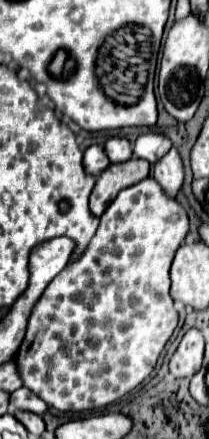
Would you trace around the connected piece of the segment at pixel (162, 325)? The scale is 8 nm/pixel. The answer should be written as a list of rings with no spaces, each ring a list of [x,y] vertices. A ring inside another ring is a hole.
[[[146,177],[122,189],[100,217],[98,231],[84,249],[84,255],[76,263],[66,265],[36,303],[26,337],[16,353],[24,385],[58,411],[106,407],[140,385],[152,373],[178,325],[178,311],[170,297],[170,265],[188,229],[188,211],[156,179]]]

